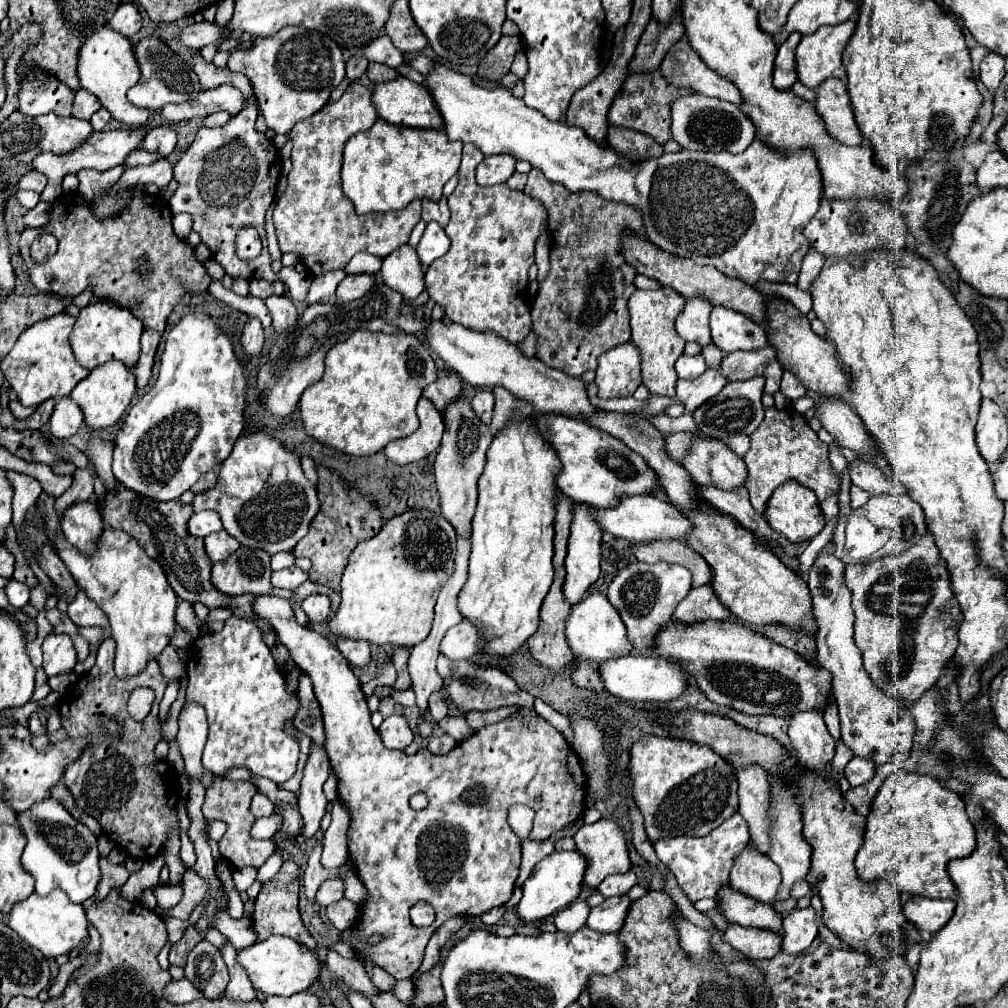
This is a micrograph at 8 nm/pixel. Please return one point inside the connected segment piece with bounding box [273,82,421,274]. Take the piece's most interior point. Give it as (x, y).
(313, 218)

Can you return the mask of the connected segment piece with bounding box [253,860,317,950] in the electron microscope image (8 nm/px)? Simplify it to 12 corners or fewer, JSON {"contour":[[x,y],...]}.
{"contour":[[291,860],[263,884],[253,926],[317,948],[299,916],[299,866]]}

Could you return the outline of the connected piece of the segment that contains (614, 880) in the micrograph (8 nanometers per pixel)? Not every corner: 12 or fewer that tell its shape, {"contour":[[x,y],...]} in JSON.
{"contour":[[633,870],[607,876],[597,892],[603,898],[623,896],[637,884]]}

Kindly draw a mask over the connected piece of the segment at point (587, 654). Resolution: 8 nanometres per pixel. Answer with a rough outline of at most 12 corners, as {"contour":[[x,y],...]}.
{"contour":[[599,592],[571,608],[567,642],[581,660],[631,654],[619,612]]}

